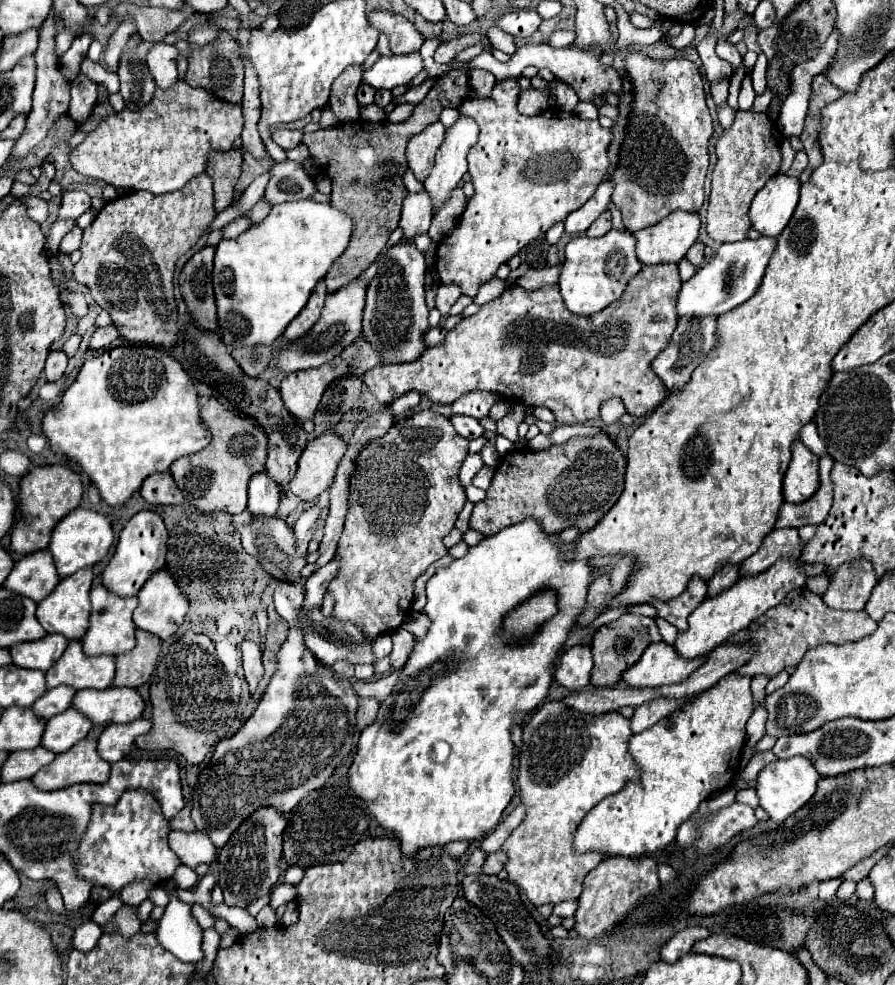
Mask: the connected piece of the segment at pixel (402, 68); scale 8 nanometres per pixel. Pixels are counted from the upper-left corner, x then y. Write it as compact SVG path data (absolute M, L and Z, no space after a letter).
M420 52L404 54L404 56L380 56L378 62L364 72L362 82L380 88L396 88L396 86L408 86L412 78L424 70L424 62Z

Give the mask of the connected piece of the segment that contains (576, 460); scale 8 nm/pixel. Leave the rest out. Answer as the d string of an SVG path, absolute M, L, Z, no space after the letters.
M606 432L576 436L540 452L514 450L498 460L486 498L474 504L470 528L484 536L492 536L512 524L532 518L550 536L572 526L586 532L594 528L620 498L624 470L626 458Z

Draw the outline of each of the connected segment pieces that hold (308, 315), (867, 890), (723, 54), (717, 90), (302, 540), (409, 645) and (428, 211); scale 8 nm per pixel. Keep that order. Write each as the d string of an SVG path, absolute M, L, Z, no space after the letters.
M324 280L318 282L318 288L314 288L314 292L310 294L310 300L306 304L306 308L286 326L286 332L282 334L284 340L294 340L298 336L304 336L312 324L318 320L320 316L320 310L324 306L324 298L326 298L326 284Z
M864 878L864 880L858 882L856 896L858 896L860 900L872 900L872 896L874 896L874 888L872 888L872 884L870 884L868 878Z
M720 40L720 42L716 44L716 54L718 54L722 60L730 62L734 70L738 70L738 68L740 68L740 64L742 64L742 56L738 54L738 50L736 50L736 48L728 46L728 44L726 44L726 40Z
M718 80L718 84L712 82L712 84L710 84L710 94L712 94L714 102L718 104L718 102L722 102L722 100L728 98L728 86L724 86L722 80Z
M312 506L296 520L294 534L296 534L296 552L298 554L306 554L306 546L312 540L312 534L314 534L314 528L316 528L316 520L318 520L320 512L322 512L322 506Z
M398 628L398 632L392 634L392 642L394 642L394 650L392 650L392 654L390 654L392 668L400 670L400 668L406 664L410 652L414 650L416 638L414 638L410 632L406 632L404 628Z
M426 190L408 192L402 204L402 220L400 220L400 226L404 228L404 240L412 240L416 234L428 232L430 218L432 218L432 208Z

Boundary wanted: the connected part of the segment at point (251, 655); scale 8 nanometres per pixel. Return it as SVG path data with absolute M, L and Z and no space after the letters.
M244 640L244 642L242 642L242 660L244 660L246 682L248 682L248 686L250 686L250 692L254 692L258 680L260 680L262 674L264 674L262 654L260 654L260 648L256 646L254 640Z

